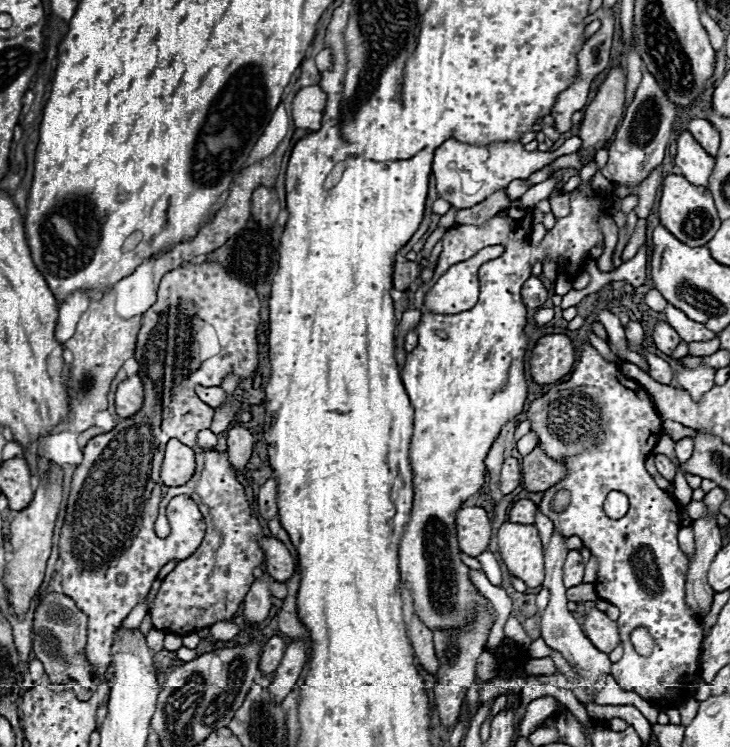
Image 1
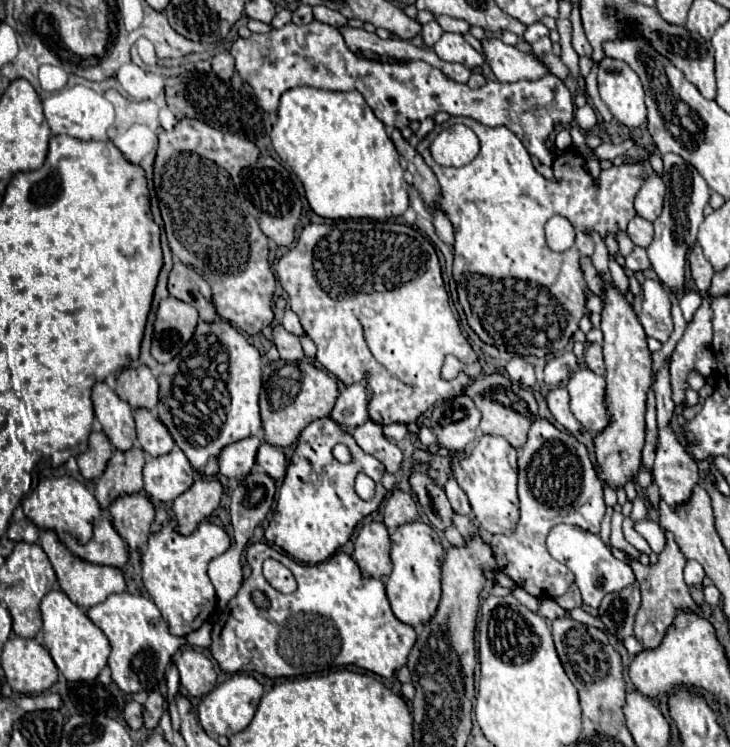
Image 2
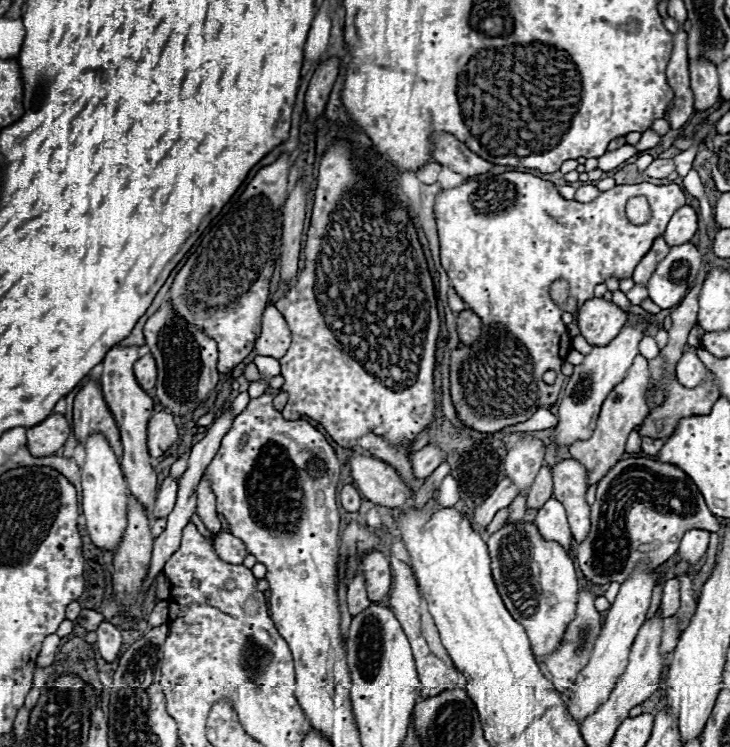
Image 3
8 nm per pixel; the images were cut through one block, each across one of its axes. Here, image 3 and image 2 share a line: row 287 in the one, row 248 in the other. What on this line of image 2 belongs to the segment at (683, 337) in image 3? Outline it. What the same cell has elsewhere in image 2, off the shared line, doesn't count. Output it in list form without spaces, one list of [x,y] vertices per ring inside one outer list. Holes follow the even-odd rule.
[[[698,244],[690,252],[690,272],[692,272],[692,278],[694,278],[700,294],[706,294],[706,290],[710,286],[710,278],[714,274],[714,268],[710,266],[710,262],[706,262],[702,248]]]

